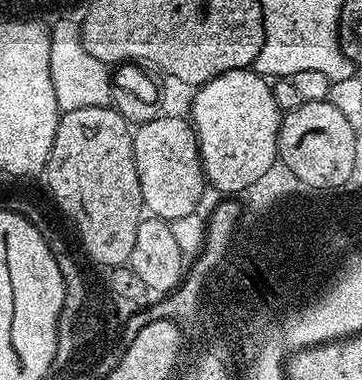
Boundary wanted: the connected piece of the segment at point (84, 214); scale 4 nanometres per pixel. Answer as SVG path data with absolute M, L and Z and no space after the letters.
M84 106L84 110L72 110L59 115L56 138L52 142L52 150L46 163L44 183L51 186L51 191L58 196L55 207L60 212L68 210L82 226L91 254L102 262L113 262L116 267L129 261L133 243L136 242L136 226L140 226L144 218L144 205L140 178L136 174L132 124L118 113L117 108Z

